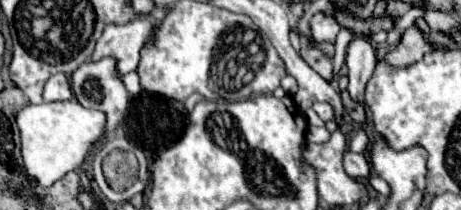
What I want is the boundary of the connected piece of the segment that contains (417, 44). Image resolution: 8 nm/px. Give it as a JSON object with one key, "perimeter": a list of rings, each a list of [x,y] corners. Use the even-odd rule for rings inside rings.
{"perimeter":[[[412,25],[404,31],[396,49],[392,49],[384,55],[384,61],[396,69],[404,69],[404,67],[410,67],[412,63],[420,61],[428,51],[434,51],[430,39],[418,25]]]}

